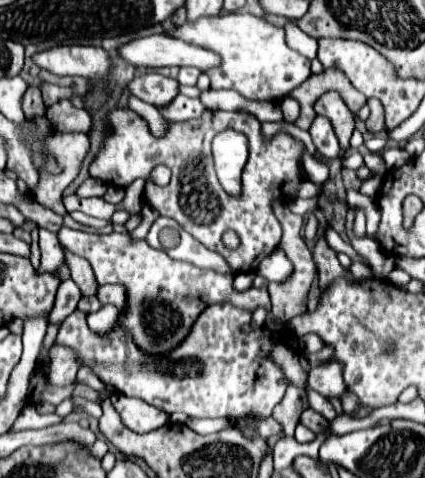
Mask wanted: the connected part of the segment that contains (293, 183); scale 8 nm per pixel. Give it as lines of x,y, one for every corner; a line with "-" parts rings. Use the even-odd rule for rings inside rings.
116,109
110,123
110,137
90,165
90,175
94,179
116,187
128,187
138,177
145,179
145,202
160,215
176,219
180,227
196,237
202,245
220,253
228,265
232,265
234,273
256,271
262,259
266,259
278,247
282,239
282,225
272,213
272,201
290,201
302,181
300,145
296,139
286,133
276,133
274,137
266,139
262,135
260,121
254,115
244,115
238,111
228,113
208,109
200,119
172,123
164,139
152,137
146,121
132,109
-
228,127
242,131
250,143
250,157
242,173
244,199
232,199
228,193
224,193
216,179
210,157
210,143
214,135
-
156,165
166,165
172,171
172,181
166,187
158,187
150,179
150,173
-
228,229
236,231
240,237
240,245
236,249
230,249
222,243
222,235

